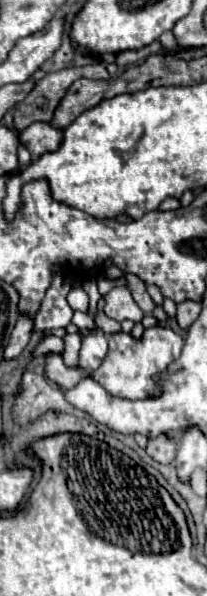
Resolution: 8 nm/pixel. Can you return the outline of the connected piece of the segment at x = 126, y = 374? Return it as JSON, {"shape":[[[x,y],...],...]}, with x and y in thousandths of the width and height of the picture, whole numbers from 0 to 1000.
{"shape":[[[797,547],[710,550],[681,570],[652,570],[633,560],[565,557],[527,564],[527,587],[498,611],[430,631],[565,668],[691,671],[768,664],[778,638],[758,638],[749,631],[807,624],[807,617],[874,597],[874,584],[884,584],[884,567]]]}

